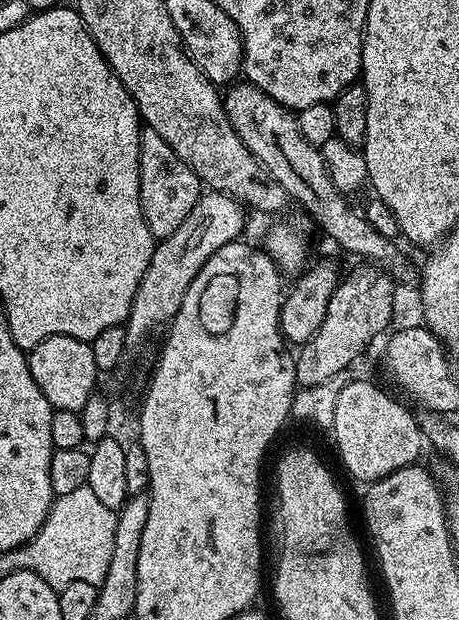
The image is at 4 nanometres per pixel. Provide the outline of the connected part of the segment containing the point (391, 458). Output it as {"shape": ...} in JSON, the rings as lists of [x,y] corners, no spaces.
{"shape":[[[351,378],[348,386],[340,390],[332,435],[338,443],[338,456],[343,466],[356,479],[365,482],[379,480],[423,459],[424,437],[417,415],[413,411],[410,413],[400,401],[393,400],[370,380]]]}

